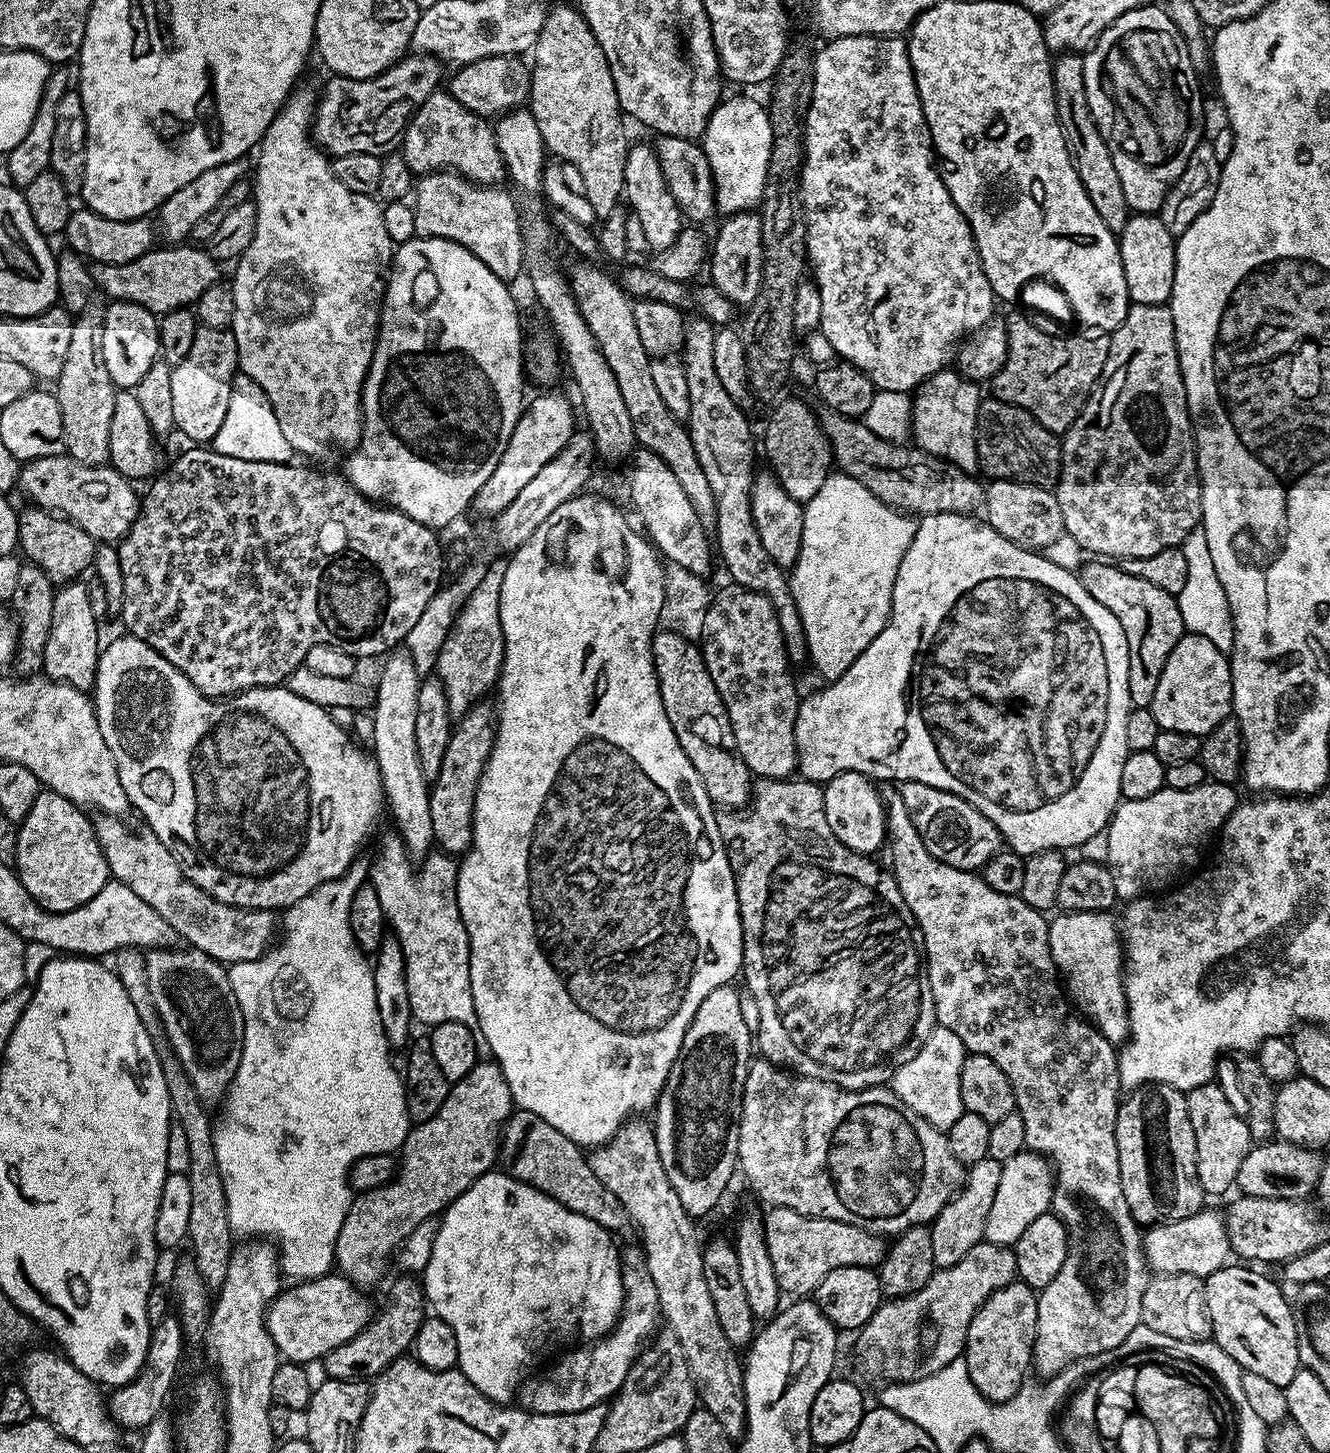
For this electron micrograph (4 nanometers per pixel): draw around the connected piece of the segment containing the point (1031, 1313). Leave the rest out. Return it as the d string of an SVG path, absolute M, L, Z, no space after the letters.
M1017 1278L994 1290L968 1323L962 1358L968 1367L970 1382L993 1404L1014 1398L1016 1391L1025 1387L1024 1375L1033 1367L1032 1347L1038 1326L1036 1298L1032 1287Z

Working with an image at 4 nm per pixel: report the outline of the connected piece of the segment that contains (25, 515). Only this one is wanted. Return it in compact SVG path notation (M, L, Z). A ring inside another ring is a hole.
M28 506L25 512L19 513L18 534L18 548L26 557L27 563L40 567L56 586L79 581L83 577L80 575L84 571L87 573L92 567L97 541L92 540L90 534L86 534L86 530L78 527L73 520L65 520L64 517L46 512L42 508Z

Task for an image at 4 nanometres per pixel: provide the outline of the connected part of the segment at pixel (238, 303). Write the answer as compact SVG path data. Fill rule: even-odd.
M321 151L319 154L258 154L255 161L256 233L250 246L246 246L246 250L235 261L236 273L233 274L232 280L230 279L234 294L234 318L230 331L236 340L240 359L238 368L243 375L262 386L278 418L278 426L286 442L290 442L293 453L320 456L327 450L328 444L337 444L340 448L351 450L360 443L360 396L364 393L364 379L370 370L370 362L376 349L376 333L380 330L380 309L384 302L384 290L394 255L394 243L387 233L386 222L383 221L384 209L373 197L346 190L346 186L342 186L342 182L334 178L329 157Z

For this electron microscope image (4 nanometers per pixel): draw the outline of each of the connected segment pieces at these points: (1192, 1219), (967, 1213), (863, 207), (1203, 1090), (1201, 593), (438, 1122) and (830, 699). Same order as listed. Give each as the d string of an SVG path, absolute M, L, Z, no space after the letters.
M1201 1210L1181 1220L1170 1220L1151 1225L1143 1233L1144 1259L1156 1274L1194 1274L1207 1278L1225 1267L1230 1256L1228 1231L1224 1228L1224 1217L1218 1211Z
M985 1158L974 1162L967 1169L959 1192L949 1204L944 1205L944 1209L930 1225L930 1246L934 1246L934 1262L937 1269L954 1266L954 1262L960 1262L966 1254L970 1254L970 1250L974 1250L974 1246L982 1243L986 1218L990 1214L990 1206L994 1206L994 1194L998 1194L998 1182L1002 1182L1001 1161Z
M838 36L825 44L828 45L820 53L815 53L812 62L812 97L808 99L804 114L804 163L800 166L798 193L806 226L806 260L810 265L811 279L820 289L822 300L818 330L830 341L830 346L834 346L837 357L866 372L879 391L908 394L947 365L944 363L948 360L948 348L955 349L958 344L956 335L964 338L968 336L967 332L975 334L993 319L992 287L982 270L976 239L972 237L970 226L962 210L958 210L954 198L950 198L950 190L946 190L934 163L932 135L922 110L907 43L891 36Z
M1209 1082L1202 1086L1194 1086L1186 1094L1190 1126L1194 1126L1198 1182L1202 1186L1205 1197L1208 1198L1220 1196L1223 1192L1233 1191L1236 1188L1238 1170L1246 1154L1254 1147L1247 1119L1242 1115L1239 1107L1236 1109L1232 1105L1232 1100L1224 1093L1223 1086L1216 1083Z
M1196 527L1186 534L1182 545L1186 554L1186 586L1182 586L1176 597L1182 622L1191 635L1207 638L1226 654L1231 653L1234 646L1234 630L1232 611L1226 602L1226 590L1222 590L1222 582L1218 582L1218 573L1214 570L1214 562L1210 558L1210 546L1206 546L1206 534L1203 527Z
M477 1062L466 1078L449 1087L446 1102L442 1102L442 1110L438 1110L434 1118L415 1125L409 1131L404 1147L399 1149L398 1167L392 1179L377 1188L367 1188L353 1199L346 1222L342 1222L342 1230L338 1230L334 1264L339 1275L352 1281L357 1288L369 1290L374 1287L384 1272L384 1263L390 1260L405 1238L414 1234L422 1222L439 1217L475 1180L493 1171L500 1155L500 1134L514 1111L514 1105L500 1065L484 1063Z
M947 512L946 514L934 514L933 516L923 517L917 523L916 533L902 558L902 566L898 566L898 578L894 582L892 591L892 613L888 616L888 624L862 650L862 654L842 674L838 679L831 681L821 692L816 692L813 696L805 695L798 706L798 718L794 722L794 742L796 743L796 767L799 775L806 780L817 782L827 782L833 780L840 772L861 772L862 775L871 778L876 782L903 782L913 780L914 782L926 782L926 786L934 786L938 790L946 790L974 806L985 816L994 822L994 826L1000 832L1003 843L1013 852L1017 852L1021 858L1033 856L1036 852L1046 850L1069 850L1076 848L1079 844L1084 844L1087 840L1092 840L1096 835L1103 833L1108 827L1108 821L1112 819L1113 812L1116 811L1117 804L1121 803L1120 783L1122 782L1122 762L1126 762L1128 757L1128 743L1126 742L1126 718L1132 713L1132 699L1130 698L1130 682L1128 681L1128 671L1130 670L1130 658L1128 657L1128 647L1126 646L1126 634L1122 630L1122 625L1102 602L1094 602L1090 594L1086 594L1086 586L1082 586L1079 575L1076 572L1066 570L1062 566L1054 566L1039 551L1020 548L1014 542L1002 538L998 530L991 528L983 519L977 518L972 514L963 512Z

